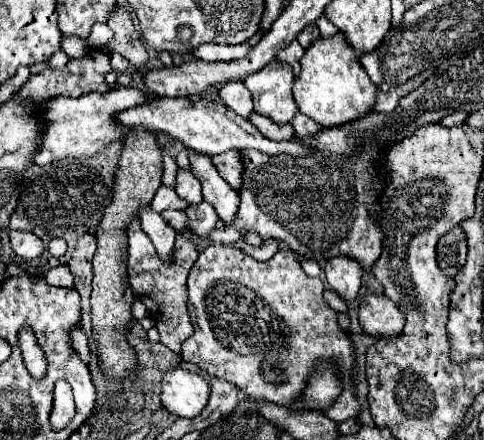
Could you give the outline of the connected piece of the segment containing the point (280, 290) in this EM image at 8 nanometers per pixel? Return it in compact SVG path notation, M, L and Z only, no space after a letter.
M209 245L207 249L203 249L197 257L197 261L193 263L191 271L189 271L189 279L187 279L187 289L189 289L189 301L187 301L187 307L189 307L189 313L191 313L191 319L195 323L195 333L189 337L189 341L183 343L183 349L181 349L181 357L189 363L195 363L197 367L209 371L213 377L219 377L219 379L225 379L233 385L237 385L241 391L245 391L249 397L255 397L255 399L265 399L265 401L271 401L271 403L277 403L277 405L295 405L305 387L309 385L307 379L311 379L311 375L315 373L315 365L319 361L331 361L337 369L337 377L341 381L341 395L323 411L329 419L333 421L347 421L351 417L357 417L359 411L361 411L361 405L357 401L357 395L355 395L355 383L353 383L353 363L355 363L355 349L353 349L353 343L349 339L349 335L339 327L337 323L337 313L323 301L323 281L319 277L309 277L303 269L301 269L301 263L295 259L295 253L291 249L279 249L269 261L257 261L253 259L251 255L243 253L241 249L237 247L231 247L231 245Z

